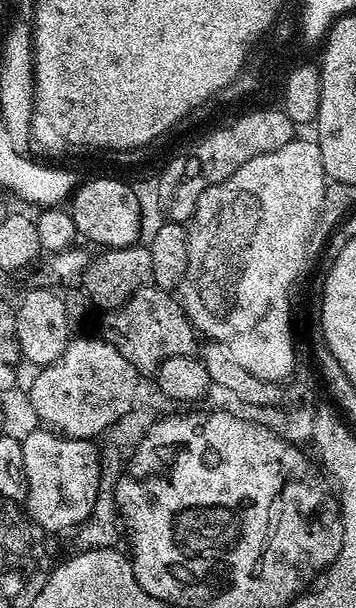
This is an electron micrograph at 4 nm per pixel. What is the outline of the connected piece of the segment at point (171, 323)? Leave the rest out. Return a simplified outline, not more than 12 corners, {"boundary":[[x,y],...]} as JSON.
{"boundary":[[145,284],[101,316],[139,373],[193,356],[198,334],[171,291]]}

